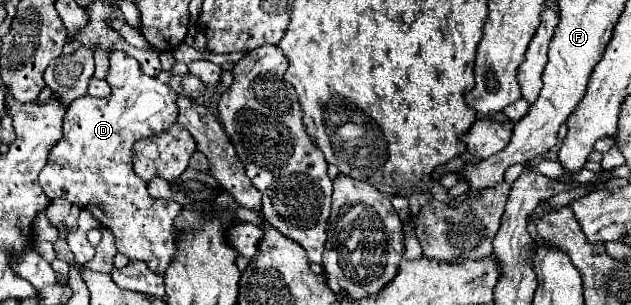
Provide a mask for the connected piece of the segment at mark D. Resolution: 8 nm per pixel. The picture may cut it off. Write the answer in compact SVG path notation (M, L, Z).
M126 52L110 56L106 80L112 88L108 98L82 96L70 104L64 116L64 136L52 148L38 180L48 198L64 198L106 226L114 234L120 254L130 260L142 260L150 270L164 274L178 252L180 230L176 230L176 218L182 214L182 206L152 198L146 182L132 170L132 158L134 144L140 138L152 138L176 124L174 90L146 76L136 58Z

